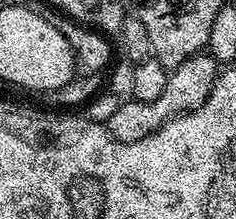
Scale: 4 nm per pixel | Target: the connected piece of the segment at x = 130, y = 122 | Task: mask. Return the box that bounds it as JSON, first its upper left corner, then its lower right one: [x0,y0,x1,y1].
[105,54,220,142]

